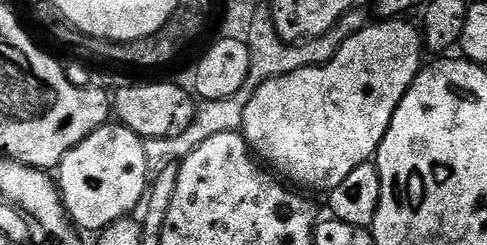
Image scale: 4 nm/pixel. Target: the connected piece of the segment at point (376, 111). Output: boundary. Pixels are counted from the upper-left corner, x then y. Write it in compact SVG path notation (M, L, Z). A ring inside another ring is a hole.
M408 20L373 21L373 26L357 29L349 36L325 66L302 68L263 82L254 96L250 96L250 104L246 104L240 125L249 151L257 159L265 158L272 162L271 169L281 179L297 182L292 183L297 187L309 186L312 190L323 192L338 188L338 184L342 184L342 180L346 180L358 164L369 161L375 155L390 128L390 120L398 104L421 72L420 61L426 55L422 30L417 23L415 26L404 21Z

